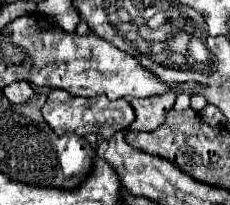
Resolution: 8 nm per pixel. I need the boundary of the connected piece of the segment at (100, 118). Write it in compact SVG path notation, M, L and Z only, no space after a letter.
M51 90L41 114L43 114L43 120L53 128L53 132L57 136L61 136L61 134L77 134L77 136L101 134L103 138L111 138L111 134L125 130L135 118L131 104L125 100L111 102L105 96L83 98L83 96L73 96L65 90Z

